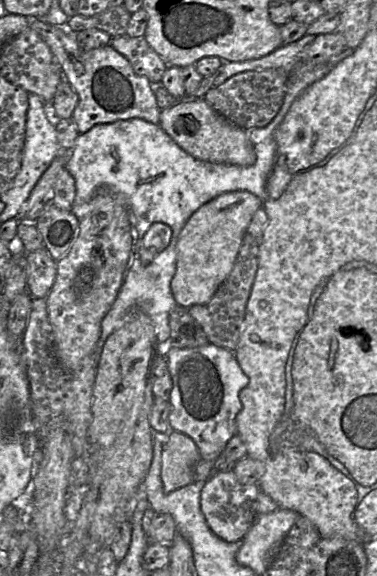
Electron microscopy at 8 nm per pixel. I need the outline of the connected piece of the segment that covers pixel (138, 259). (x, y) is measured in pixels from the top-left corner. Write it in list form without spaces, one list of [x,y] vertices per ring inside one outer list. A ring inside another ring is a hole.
[[[305,34],[298,41],[281,45],[268,55],[242,62],[224,62],[220,68],[220,74],[215,79],[213,87],[221,85],[227,79],[238,73],[251,70],[281,69],[288,75],[285,98],[277,115],[265,127],[247,130],[256,154],[256,161],[250,166],[241,167],[195,159],[185,152],[159,124],[153,124],[140,118],[97,124],[86,133],[79,134],[74,147],[68,153],[68,161],[66,163],[66,169],[75,181],[75,199],[71,210],[72,213],[80,221],[80,219],[89,213],[89,202],[93,196],[95,196],[95,191],[101,186],[107,186],[111,191],[123,196],[128,203],[132,238],[131,253],[126,274],[116,299],[101,321],[100,336],[94,353],[92,354],[92,359],[95,363],[99,362],[106,339],[115,330],[129,321],[129,314],[134,310],[140,310],[150,318],[158,344],[160,346],[167,345],[170,335],[169,314],[171,309],[177,304],[171,292],[170,283],[176,268],[176,245],[179,234],[187,220],[196,210],[223,193],[243,190],[255,194],[262,200],[265,198],[266,182],[272,171],[276,157],[277,146],[274,140],[276,128],[283,121],[293,101],[301,92],[327,75],[338,64],[337,58],[340,54],[333,56],[330,60],[319,65],[304,64],[300,61],[300,54],[304,47],[310,44],[315,37],[314,35]]]

